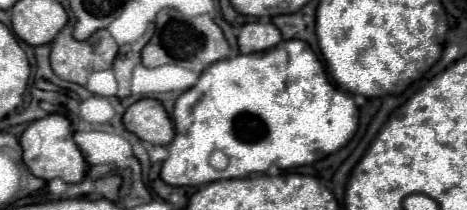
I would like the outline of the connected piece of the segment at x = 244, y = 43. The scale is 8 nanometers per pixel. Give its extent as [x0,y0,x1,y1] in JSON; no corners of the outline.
[238,22,282,54]

